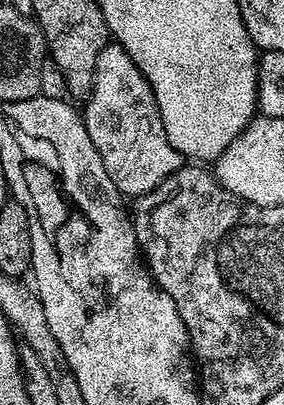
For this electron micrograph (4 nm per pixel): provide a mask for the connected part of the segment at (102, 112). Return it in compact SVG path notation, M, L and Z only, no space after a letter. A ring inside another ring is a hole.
M107 42L104 50L100 50L100 58L96 58L94 85L84 101L84 119L88 138L92 138L92 146L96 146L104 162L104 170L108 170L108 178L112 178L116 190L123 197L137 198L148 194L156 186L160 186L164 178L183 167L184 158L168 142L166 131L160 122L152 88L148 86L144 74L140 74L140 70L134 65L132 58L128 58L128 54L118 44Z

